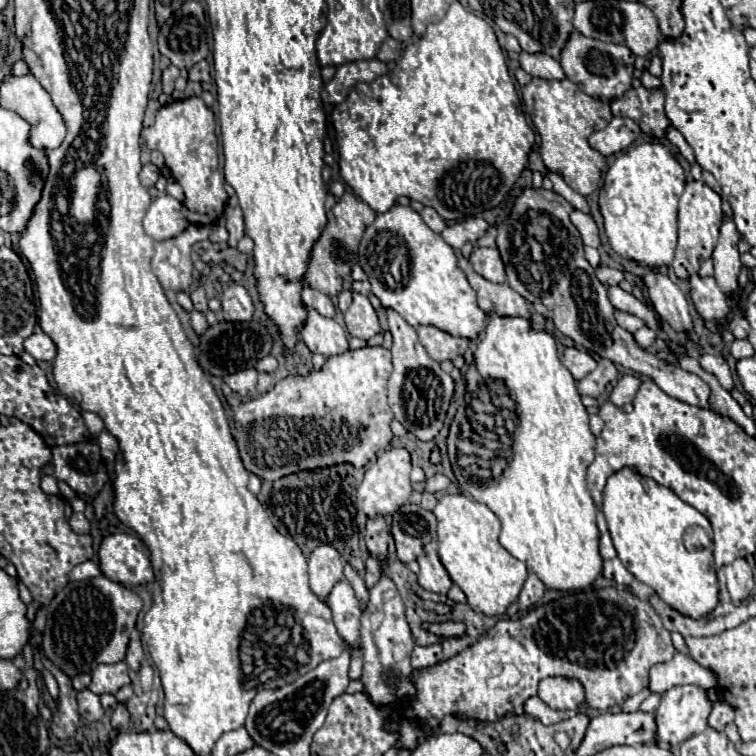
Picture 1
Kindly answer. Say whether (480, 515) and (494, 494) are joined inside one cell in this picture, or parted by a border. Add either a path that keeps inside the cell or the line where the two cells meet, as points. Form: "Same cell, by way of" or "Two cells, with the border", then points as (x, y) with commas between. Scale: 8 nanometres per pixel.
Two cells, with the border (460, 490), (472, 496), (472, 499), (475, 499), (478, 503), (487, 505), (488, 509), (498, 517), (501, 523), (499, 540), (502, 547), (504, 547)

